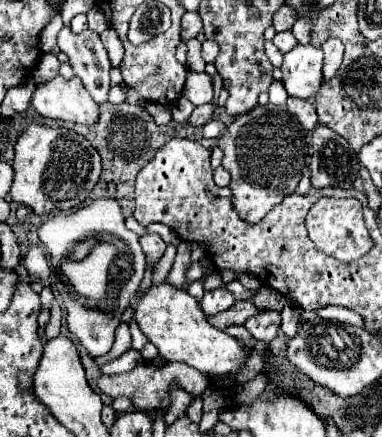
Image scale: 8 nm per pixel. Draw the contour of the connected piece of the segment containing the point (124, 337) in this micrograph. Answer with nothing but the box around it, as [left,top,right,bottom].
[95,323,131,366]

